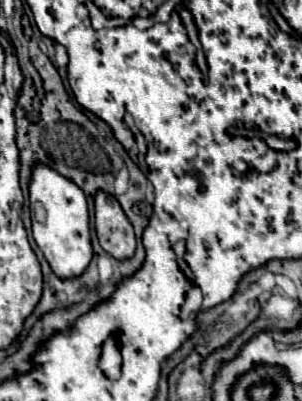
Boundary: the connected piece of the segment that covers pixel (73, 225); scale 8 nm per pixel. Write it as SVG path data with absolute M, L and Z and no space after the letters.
M38 167L30 183L30 213L34 241L50 263L54 275L60 279L80 277L92 261L90 217L82 191L78 191L68 179L62 179L56 171L50 171L50 167Z

